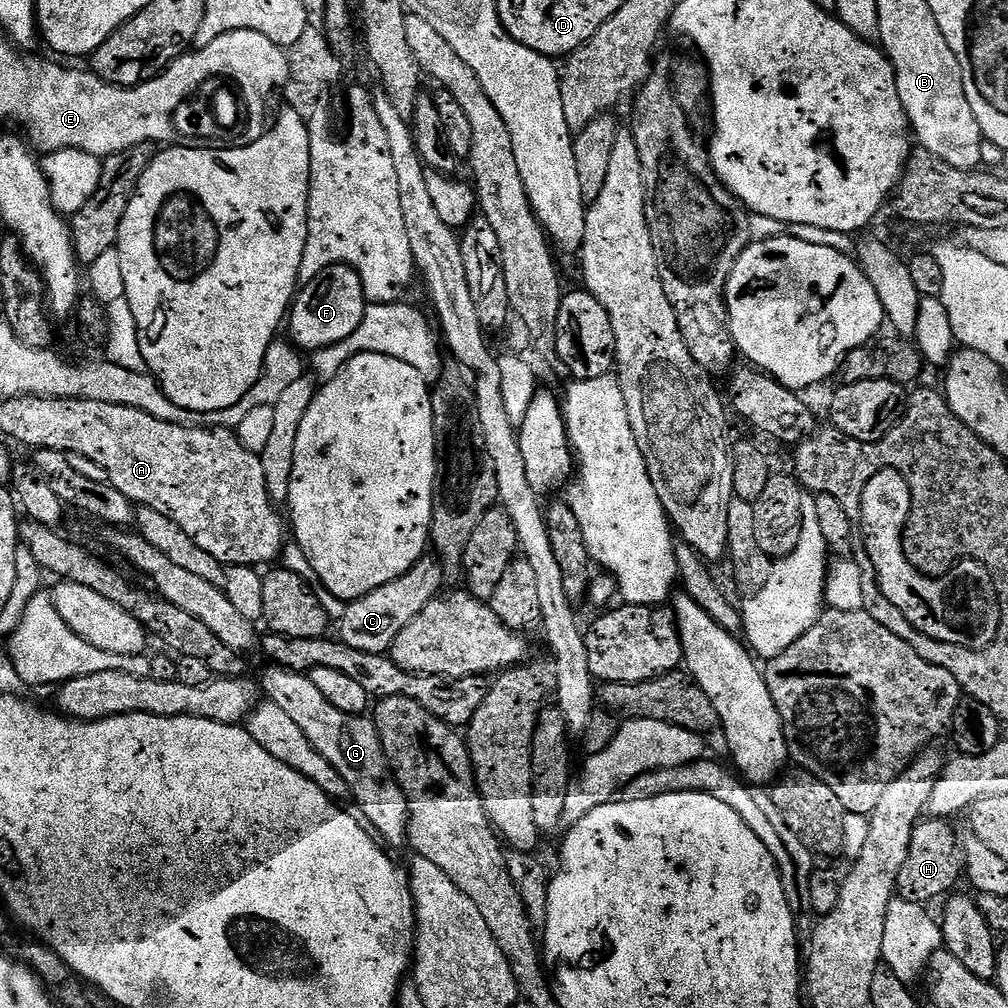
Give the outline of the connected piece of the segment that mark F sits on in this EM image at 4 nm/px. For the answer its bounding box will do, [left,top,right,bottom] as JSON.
[286,264,365,354]

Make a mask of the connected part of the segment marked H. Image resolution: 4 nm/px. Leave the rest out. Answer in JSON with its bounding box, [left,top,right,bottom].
[896,818,962,906]

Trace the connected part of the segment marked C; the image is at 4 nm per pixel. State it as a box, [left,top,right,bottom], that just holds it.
[338,558,446,654]

